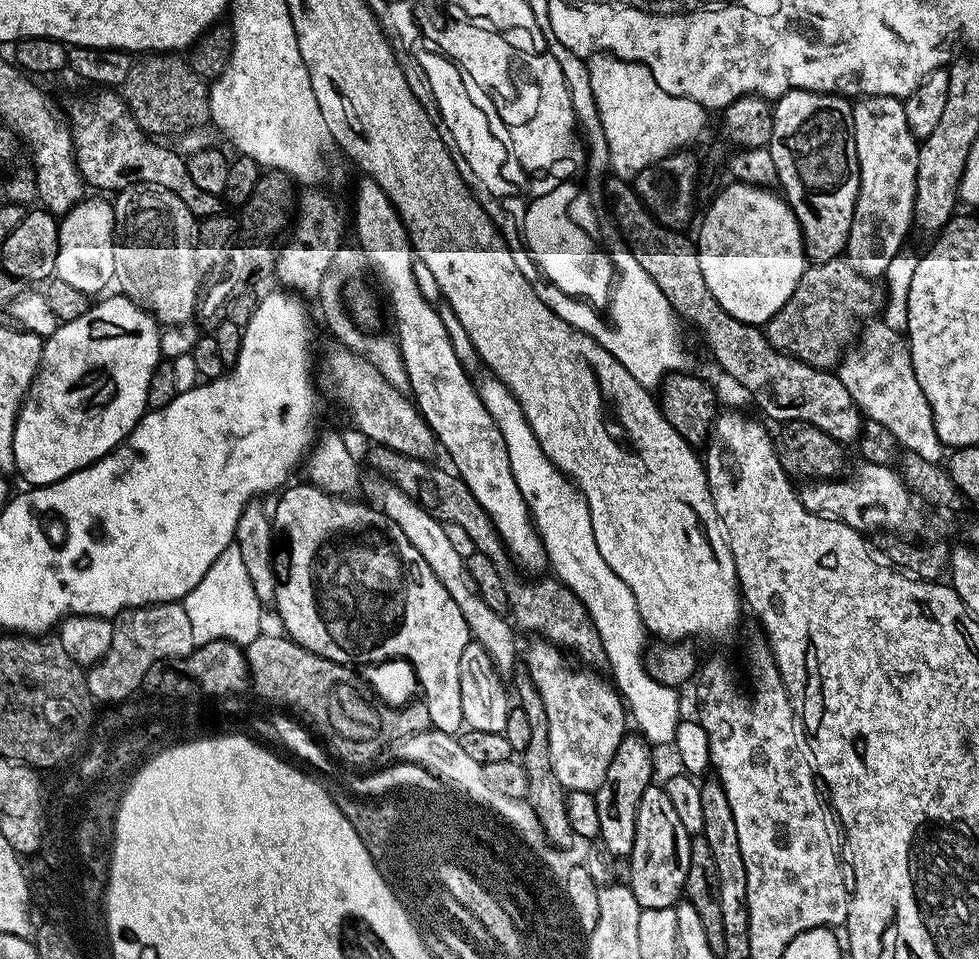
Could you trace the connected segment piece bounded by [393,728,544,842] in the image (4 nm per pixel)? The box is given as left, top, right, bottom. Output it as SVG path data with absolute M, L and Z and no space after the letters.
M433 728L425 729L418 730L414 735L399 741L393 747L396 756L394 758L403 763L421 765L427 772L450 783L461 793L466 792L464 794L469 801L488 807L497 817L510 825L518 836L523 836L525 839L532 840L532 842L540 842L544 837L541 822L539 822L538 816L525 799L509 798L499 793L498 790L494 790L485 776L483 765L463 751L460 741L455 735Z

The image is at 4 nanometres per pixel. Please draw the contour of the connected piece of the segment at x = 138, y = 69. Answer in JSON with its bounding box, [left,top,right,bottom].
[122,52,209,138]

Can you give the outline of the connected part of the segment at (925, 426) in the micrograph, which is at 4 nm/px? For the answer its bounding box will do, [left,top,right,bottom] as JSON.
[838,319,946,462]

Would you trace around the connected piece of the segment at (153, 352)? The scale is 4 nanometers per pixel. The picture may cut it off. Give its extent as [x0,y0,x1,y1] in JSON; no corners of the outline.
[14,294,162,486]

